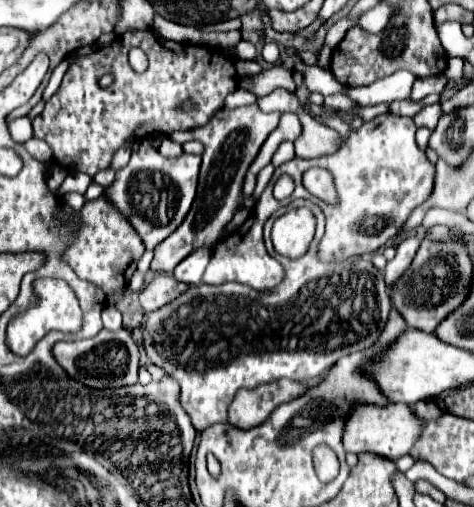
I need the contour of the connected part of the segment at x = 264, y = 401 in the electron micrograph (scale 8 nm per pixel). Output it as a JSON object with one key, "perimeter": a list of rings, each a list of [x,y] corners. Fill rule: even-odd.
{"perimeter":[[[291,380],[271,382],[252,390],[241,389],[229,408],[229,424],[237,428],[259,426],[279,404],[301,396],[305,390],[307,386]]]}

